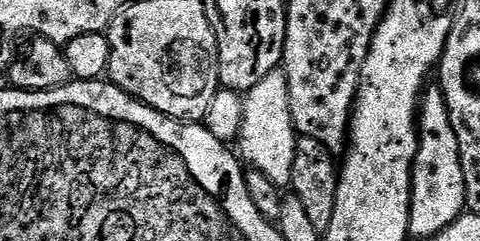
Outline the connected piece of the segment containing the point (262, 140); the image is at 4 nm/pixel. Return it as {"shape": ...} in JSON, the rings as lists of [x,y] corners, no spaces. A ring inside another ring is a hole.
{"shape":[[[280,68],[270,72],[258,85],[247,91],[243,99],[243,118],[236,142],[236,146],[240,148],[241,159],[279,188],[289,187],[298,139],[298,133],[291,120],[287,92],[287,76]]]}

